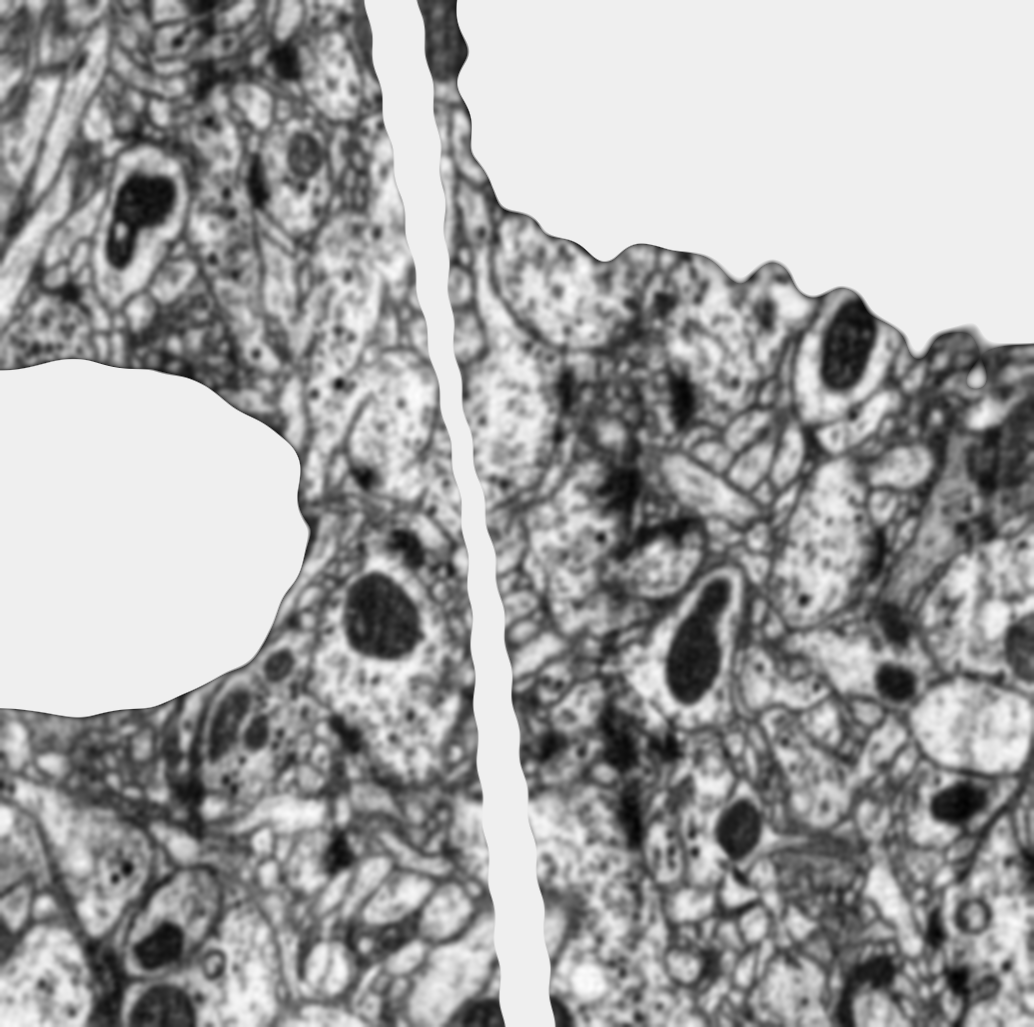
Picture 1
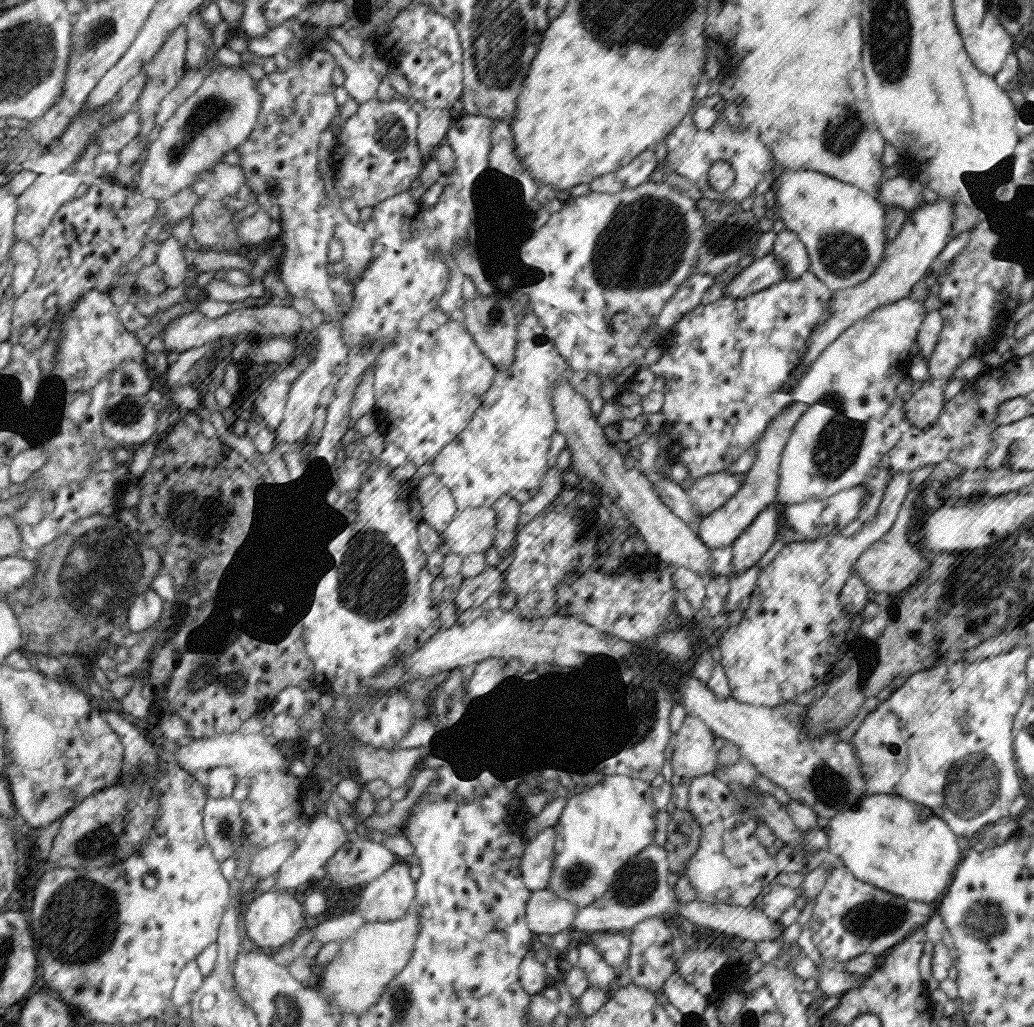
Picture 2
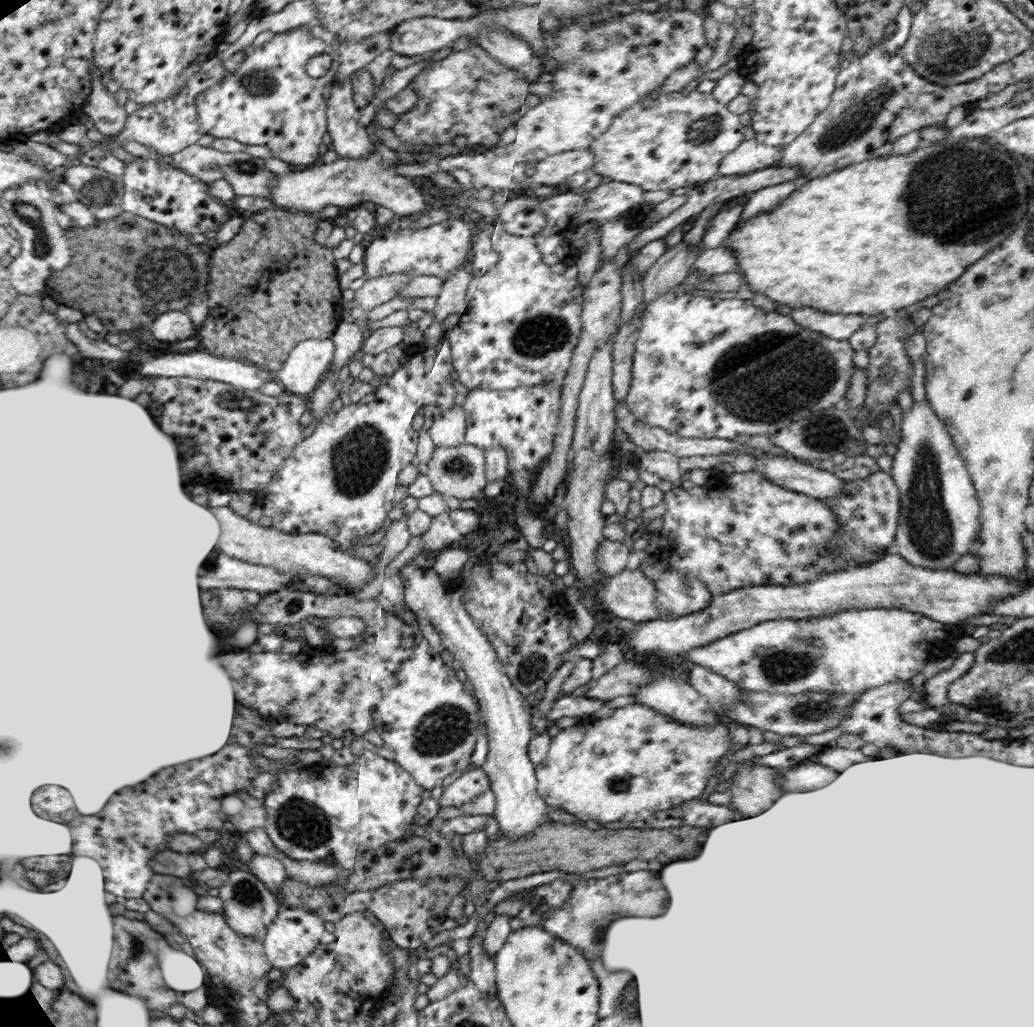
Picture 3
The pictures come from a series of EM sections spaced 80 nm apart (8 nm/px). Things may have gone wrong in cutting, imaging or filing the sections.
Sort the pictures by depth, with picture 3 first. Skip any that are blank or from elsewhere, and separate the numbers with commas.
3, 2, 1

